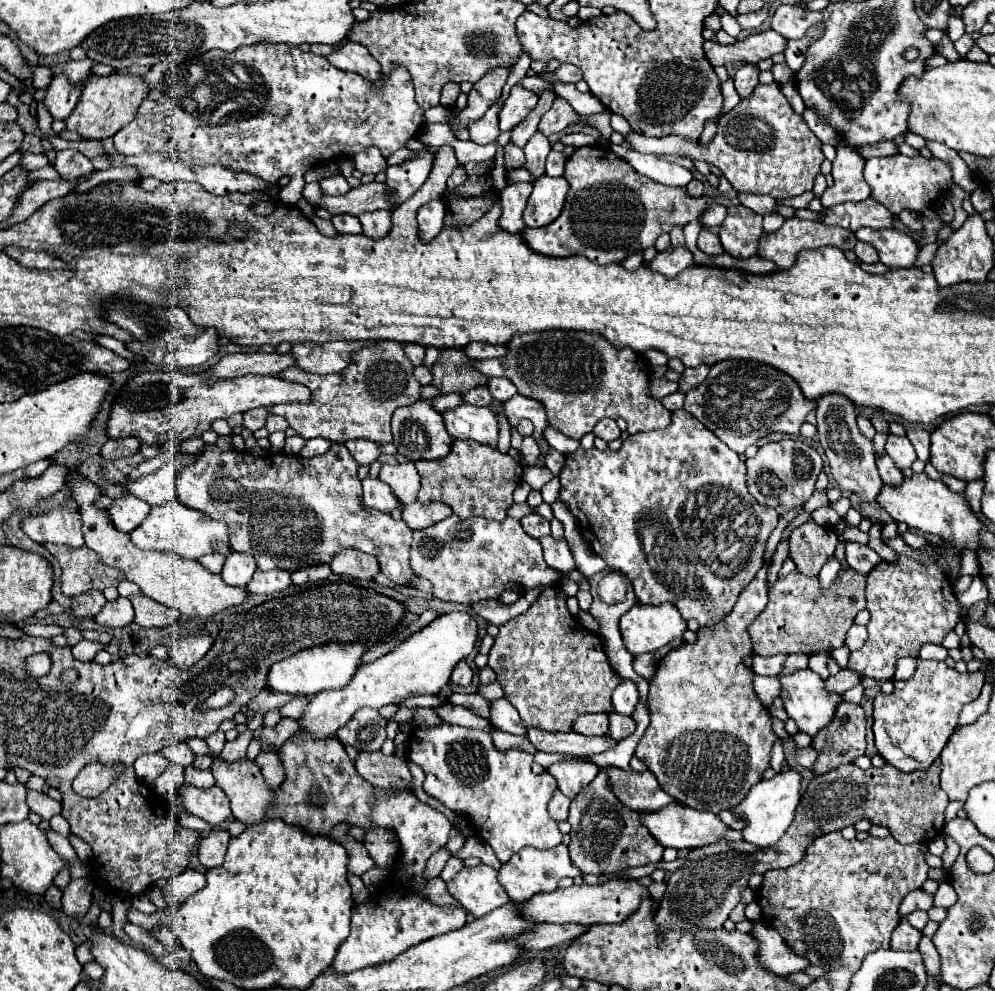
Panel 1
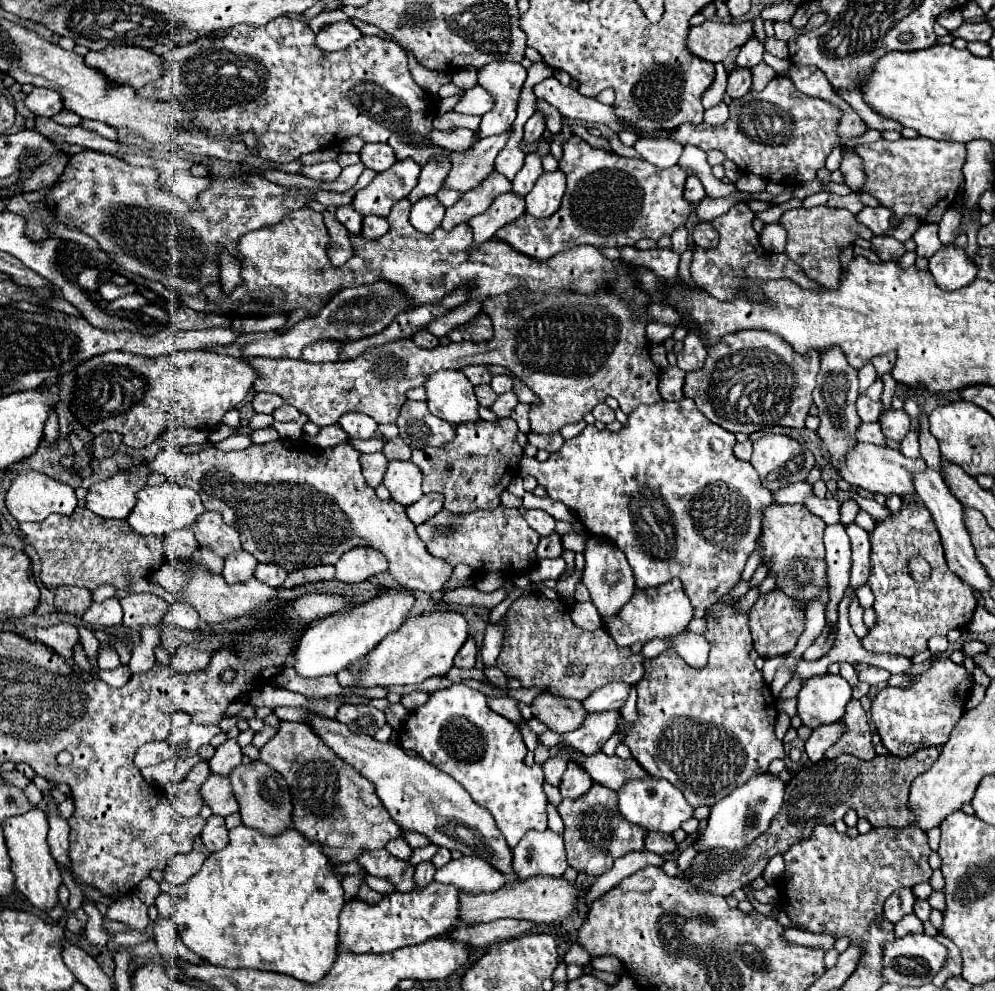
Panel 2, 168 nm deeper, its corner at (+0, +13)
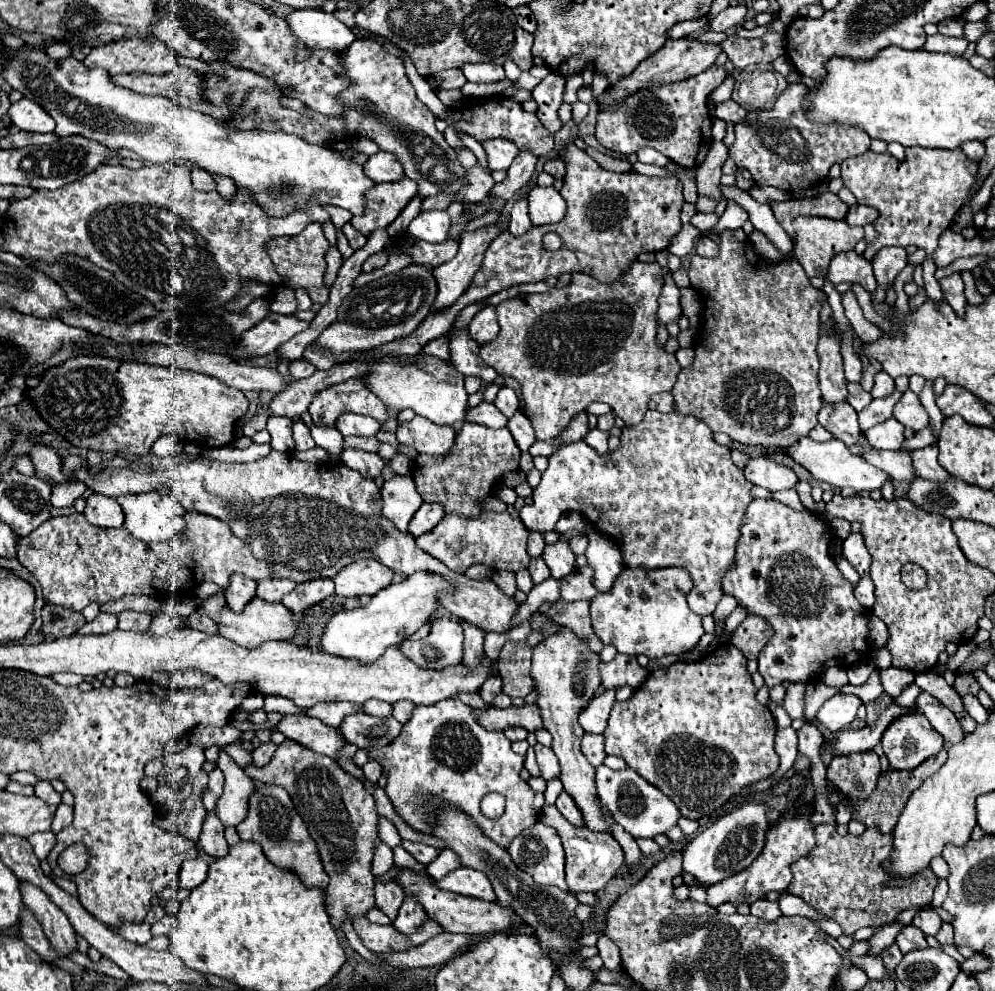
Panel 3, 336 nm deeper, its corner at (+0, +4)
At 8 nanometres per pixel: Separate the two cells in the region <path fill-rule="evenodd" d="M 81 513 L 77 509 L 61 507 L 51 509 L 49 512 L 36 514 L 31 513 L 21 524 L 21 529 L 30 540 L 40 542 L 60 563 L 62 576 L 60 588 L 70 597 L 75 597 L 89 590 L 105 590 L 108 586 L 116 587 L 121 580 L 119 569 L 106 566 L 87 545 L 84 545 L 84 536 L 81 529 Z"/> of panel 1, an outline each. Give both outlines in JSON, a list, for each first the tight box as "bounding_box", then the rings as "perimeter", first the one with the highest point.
[{"bounding_box":[21,507,84,548],"perimeter":[[[61,507],[49,512],[31,513],[21,524],[30,540],[41,544],[59,544],[70,548],[82,548],[84,536],[81,529],[81,513],[77,509]]]},{"bounding_box":[44,543,121,597],"perimeter":[[[45,543],[44,547],[60,563],[62,576],[60,588],[70,597],[75,597],[89,590],[105,590],[108,586],[116,587],[121,580],[119,569],[106,566],[87,545],[82,548]]]}]

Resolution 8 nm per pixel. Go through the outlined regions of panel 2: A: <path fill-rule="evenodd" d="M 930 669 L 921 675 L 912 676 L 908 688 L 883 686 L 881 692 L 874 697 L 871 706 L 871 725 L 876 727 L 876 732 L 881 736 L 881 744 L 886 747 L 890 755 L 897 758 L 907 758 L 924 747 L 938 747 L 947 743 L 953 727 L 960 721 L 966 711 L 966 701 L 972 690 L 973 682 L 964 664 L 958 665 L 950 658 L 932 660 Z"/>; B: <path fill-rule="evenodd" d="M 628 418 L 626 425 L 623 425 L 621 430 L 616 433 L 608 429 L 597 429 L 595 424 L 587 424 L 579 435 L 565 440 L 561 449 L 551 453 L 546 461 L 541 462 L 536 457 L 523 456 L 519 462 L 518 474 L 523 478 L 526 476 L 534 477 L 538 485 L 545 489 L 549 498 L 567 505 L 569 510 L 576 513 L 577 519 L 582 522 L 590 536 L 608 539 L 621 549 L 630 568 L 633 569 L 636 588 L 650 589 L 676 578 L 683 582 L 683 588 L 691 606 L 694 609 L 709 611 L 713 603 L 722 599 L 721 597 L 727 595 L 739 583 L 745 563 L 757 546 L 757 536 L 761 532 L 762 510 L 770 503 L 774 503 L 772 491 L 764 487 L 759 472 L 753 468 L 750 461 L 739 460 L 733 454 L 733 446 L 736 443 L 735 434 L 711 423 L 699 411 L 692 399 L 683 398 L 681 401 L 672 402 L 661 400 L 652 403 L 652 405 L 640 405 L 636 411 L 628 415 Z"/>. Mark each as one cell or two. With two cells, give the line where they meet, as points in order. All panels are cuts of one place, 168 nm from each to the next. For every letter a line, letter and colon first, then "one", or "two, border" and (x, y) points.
A: one
B: one

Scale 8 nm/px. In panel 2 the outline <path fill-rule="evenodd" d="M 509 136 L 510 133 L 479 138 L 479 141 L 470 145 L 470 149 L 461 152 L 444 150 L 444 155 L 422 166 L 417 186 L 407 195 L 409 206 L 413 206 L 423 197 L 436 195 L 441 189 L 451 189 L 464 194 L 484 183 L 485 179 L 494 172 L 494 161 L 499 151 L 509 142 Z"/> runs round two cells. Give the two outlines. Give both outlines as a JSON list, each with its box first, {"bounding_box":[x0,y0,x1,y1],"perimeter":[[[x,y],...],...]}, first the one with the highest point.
[{"bounding_box":[441,134,509,194],"perimeter":[[[508,134],[479,138],[470,149],[449,154],[452,165],[441,189],[460,191],[462,194],[484,183],[494,172],[494,161],[499,151],[509,142]]]},{"bounding_box":[407,150,452,206],"perimeter":[[[444,150],[444,155],[422,166],[417,186],[407,195],[407,199],[410,201],[409,206],[413,206],[423,197],[436,195],[441,190],[452,165],[449,158],[450,153],[451,151]]]}]

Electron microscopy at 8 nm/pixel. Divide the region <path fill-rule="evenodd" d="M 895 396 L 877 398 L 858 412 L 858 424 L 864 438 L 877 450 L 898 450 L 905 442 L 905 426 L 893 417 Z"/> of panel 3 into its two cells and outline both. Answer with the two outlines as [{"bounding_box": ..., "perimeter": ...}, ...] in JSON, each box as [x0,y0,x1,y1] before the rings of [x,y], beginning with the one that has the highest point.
[{"bounding_box":[858,396,897,433],"perimeter":[[[895,396],[886,398],[877,398],[871,401],[861,412],[858,412],[858,424],[863,433],[880,422],[893,417],[893,407],[895,407],[897,398]]]},{"bounding_box":[864,417,905,450],"perimeter":[[[891,417],[865,430],[864,438],[877,450],[898,450],[905,442],[903,432],[905,426],[895,417]]]}]

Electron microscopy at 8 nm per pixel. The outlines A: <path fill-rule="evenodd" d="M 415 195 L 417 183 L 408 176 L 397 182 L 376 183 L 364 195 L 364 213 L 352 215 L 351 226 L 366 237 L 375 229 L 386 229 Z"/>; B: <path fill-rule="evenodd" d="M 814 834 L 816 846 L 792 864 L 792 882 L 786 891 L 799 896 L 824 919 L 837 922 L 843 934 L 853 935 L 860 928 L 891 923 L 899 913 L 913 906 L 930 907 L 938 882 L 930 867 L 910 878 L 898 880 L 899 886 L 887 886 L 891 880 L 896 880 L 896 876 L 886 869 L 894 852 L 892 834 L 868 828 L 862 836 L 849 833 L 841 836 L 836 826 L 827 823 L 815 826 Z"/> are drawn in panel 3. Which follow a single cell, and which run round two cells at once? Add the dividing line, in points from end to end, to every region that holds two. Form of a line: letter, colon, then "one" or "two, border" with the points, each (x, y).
A: one
B: one

